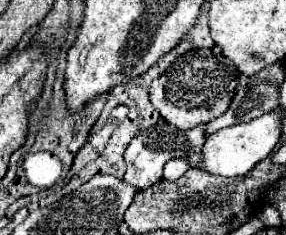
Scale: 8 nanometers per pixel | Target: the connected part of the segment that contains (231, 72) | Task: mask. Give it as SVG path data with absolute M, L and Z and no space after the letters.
M192 49L180 55L158 79L150 83L150 101L160 115L178 129L194 129L224 115L238 89L240 71L224 55L214 55L210 49Z

